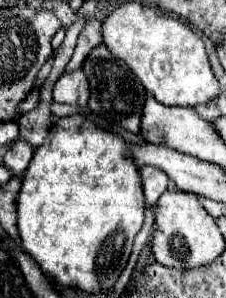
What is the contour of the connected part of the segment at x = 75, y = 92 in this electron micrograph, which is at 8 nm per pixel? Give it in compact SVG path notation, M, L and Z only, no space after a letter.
M83 70L63 74L53 86L53 102L87 106L87 100L89 100L89 82Z

